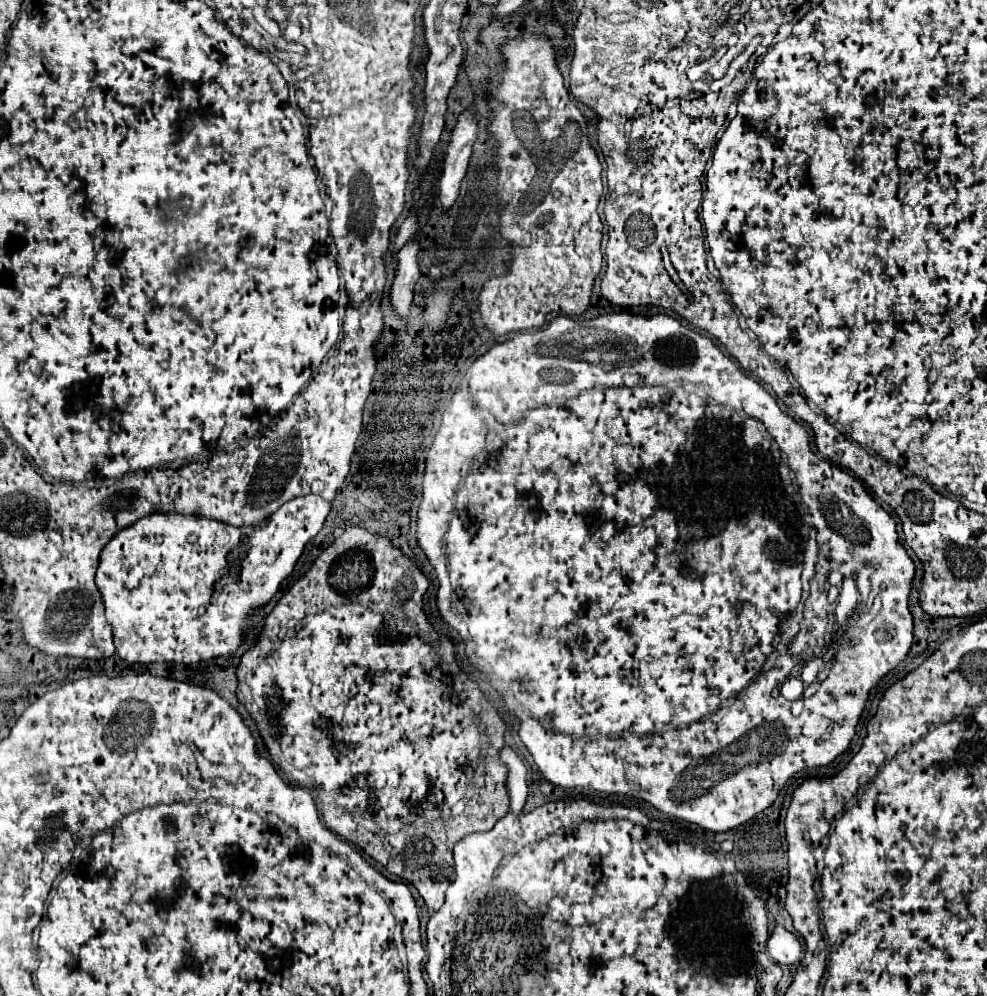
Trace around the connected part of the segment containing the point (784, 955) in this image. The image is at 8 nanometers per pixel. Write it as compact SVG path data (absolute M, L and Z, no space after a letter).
M780 925L774 927L774 931L768 939L768 951L770 951L772 959L780 965L794 965L802 957L800 941Z

